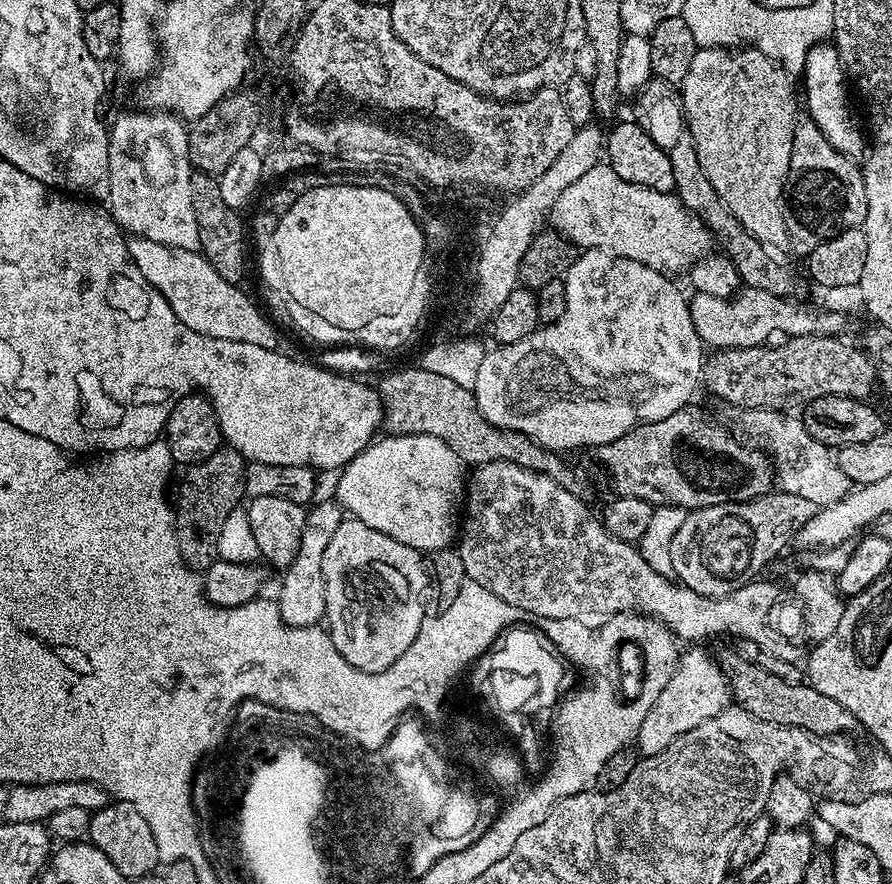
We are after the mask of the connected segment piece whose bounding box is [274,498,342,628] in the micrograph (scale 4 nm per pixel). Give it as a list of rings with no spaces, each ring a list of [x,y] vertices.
[[[324,498],[316,503],[307,509],[308,517],[302,526],[302,542],[298,542],[298,554],[294,554],[294,562],[290,562],[290,566],[283,569],[280,597],[275,597],[274,600],[284,623],[291,628],[310,628],[324,620],[326,578],[322,574],[322,557],[326,554],[330,538],[334,538],[334,530],[338,530],[342,519],[342,508],[332,498]]]

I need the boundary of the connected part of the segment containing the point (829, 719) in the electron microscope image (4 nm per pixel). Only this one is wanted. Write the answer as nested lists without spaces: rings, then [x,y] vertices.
[[[724,648],[718,652],[718,663],[723,670],[724,676],[728,679],[728,685],[732,687],[732,699],[739,707],[745,708],[754,718],[771,724],[781,724],[787,728],[801,728],[807,732],[813,732],[815,736],[827,736],[829,738],[845,737],[852,738],[855,732],[861,731],[858,718],[834,702],[834,698],[826,698],[826,694],[818,694],[811,684],[791,684],[783,680],[776,672],[767,672],[760,664],[751,664],[744,656]]]

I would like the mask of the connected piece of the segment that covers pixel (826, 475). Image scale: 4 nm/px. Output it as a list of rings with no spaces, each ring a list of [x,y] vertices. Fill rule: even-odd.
[[[741,408],[735,415],[737,426],[749,436],[747,439],[757,440],[752,442],[770,457],[774,469],[774,484],[779,491],[806,498],[806,502],[817,506],[837,504],[849,494],[850,482],[840,469],[840,461],[833,449],[815,441],[804,429],[799,415],[779,412],[773,408]]]

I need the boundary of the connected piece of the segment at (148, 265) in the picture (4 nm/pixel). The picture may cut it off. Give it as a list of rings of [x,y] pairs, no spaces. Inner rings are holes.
[[[134,236],[128,240],[128,253],[142,270],[142,278],[174,310],[182,326],[206,334],[206,338],[226,338],[226,342],[250,342],[250,346],[276,348],[277,325],[267,315],[260,313],[260,308],[243,292],[243,287],[226,282],[214,266],[199,251],[191,252],[174,246],[162,246],[162,242],[150,242],[148,238]]]

